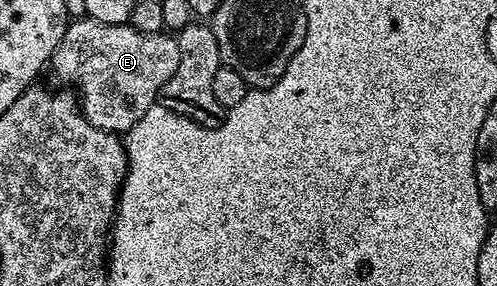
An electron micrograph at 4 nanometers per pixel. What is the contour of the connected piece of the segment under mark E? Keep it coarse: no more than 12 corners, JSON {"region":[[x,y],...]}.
{"region":[[69,22],[50,71],[128,132],[178,69],[171,34]]}

